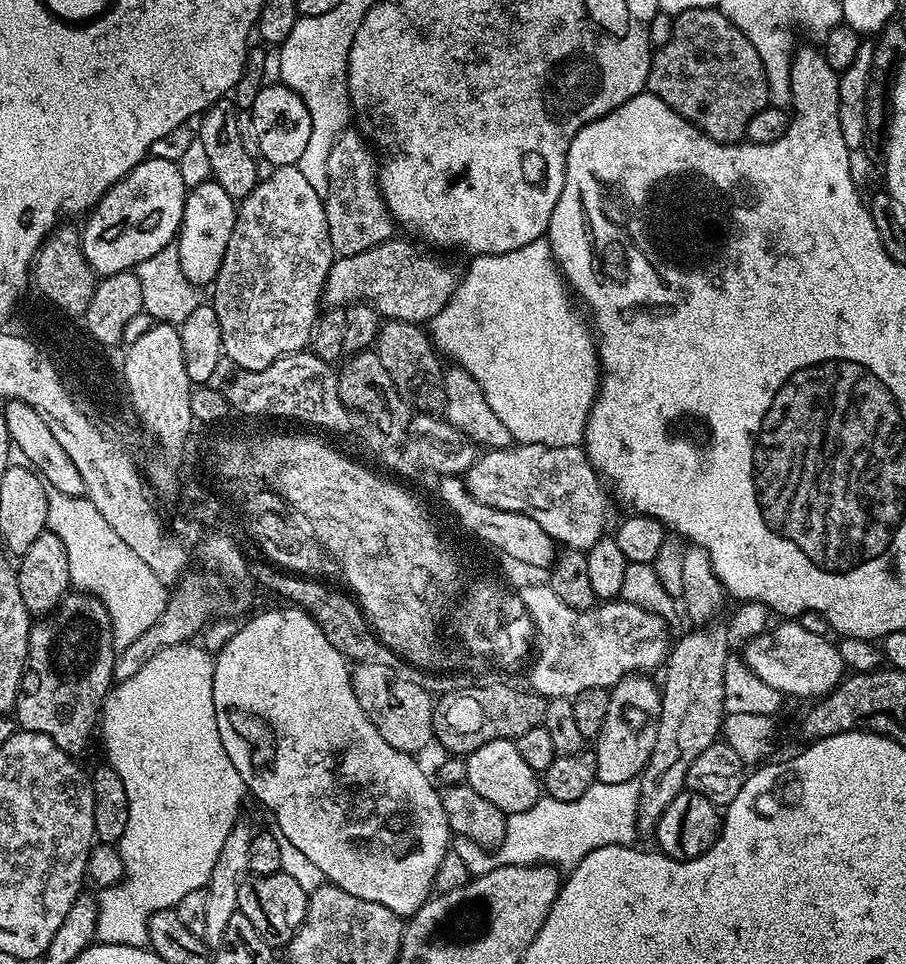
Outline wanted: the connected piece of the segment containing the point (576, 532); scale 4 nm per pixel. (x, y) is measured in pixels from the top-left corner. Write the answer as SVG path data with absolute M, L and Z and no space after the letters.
M517 443L510 448L494 448L477 455L463 481L468 493L478 502L498 510L526 514L531 520L537 520L542 530L564 548L577 548L579 552L587 553L609 531L609 489L601 473L588 461L588 454L583 447Z

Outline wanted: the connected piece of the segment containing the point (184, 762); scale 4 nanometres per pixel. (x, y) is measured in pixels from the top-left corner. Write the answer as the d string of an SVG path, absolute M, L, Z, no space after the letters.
M189 642L170 646L166 650L154 654L154 658L150 658L150 662L146 662L146 666L142 666L142 670L138 670L138 674L134 674L134 678L119 681L109 691L108 698L104 701L102 732L104 728L104 748L108 751L107 763L114 770L118 770L118 778L122 778L122 786L126 786L130 814L126 822L126 834L122 834L118 845L120 857L124 863L124 879L119 884L103 889L96 901L98 906L96 940L101 944L145 947L148 942L148 919L158 910L175 908L176 903L185 894L190 894L190 890L207 885L210 870L214 870L214 862L218 862L218 850L222 850L222 842L226 842L226 834L230 834L232 827L241 819L240 803L243 802L244 796L246 797L246 789L238 770L234 770L234 762L230 762L230 754L226 754L226 746L222 746L222 738L218 738L218 722L214 714L213 663L213 657L205 652L199 643Z

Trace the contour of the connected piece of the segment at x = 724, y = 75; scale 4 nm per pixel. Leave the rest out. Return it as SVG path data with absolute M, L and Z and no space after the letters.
M719 7L686 10L671 24L668 41L653 51L647 91L711 140L720 144L743 141L750 118L770 104L766 70L758 50Z

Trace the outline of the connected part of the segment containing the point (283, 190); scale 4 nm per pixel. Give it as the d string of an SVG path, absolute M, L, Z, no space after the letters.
M287 164L281 168L273 167L268 177L257 179L254 190L242 201L239 201L236 209L236 221L234 222L234 234L230 234L230 246L226 246L226 254L222 258L222 266L218 270L214 283L211 285L212 297L210 303L212 309L218 314L218 326L222 326L222 346L224 354L232 359L237 369L245 372L257 372L266 370L278 358L282 358L291 352L303 352L309 347L312 338L312 329L315 328L318 319L318 309L322 304L324 283L330 274L330 266L334 259L332 243L330 242L330 230L326 222L326 210L324 209L324 197L306 182L302 170L298 170L295 164Z

